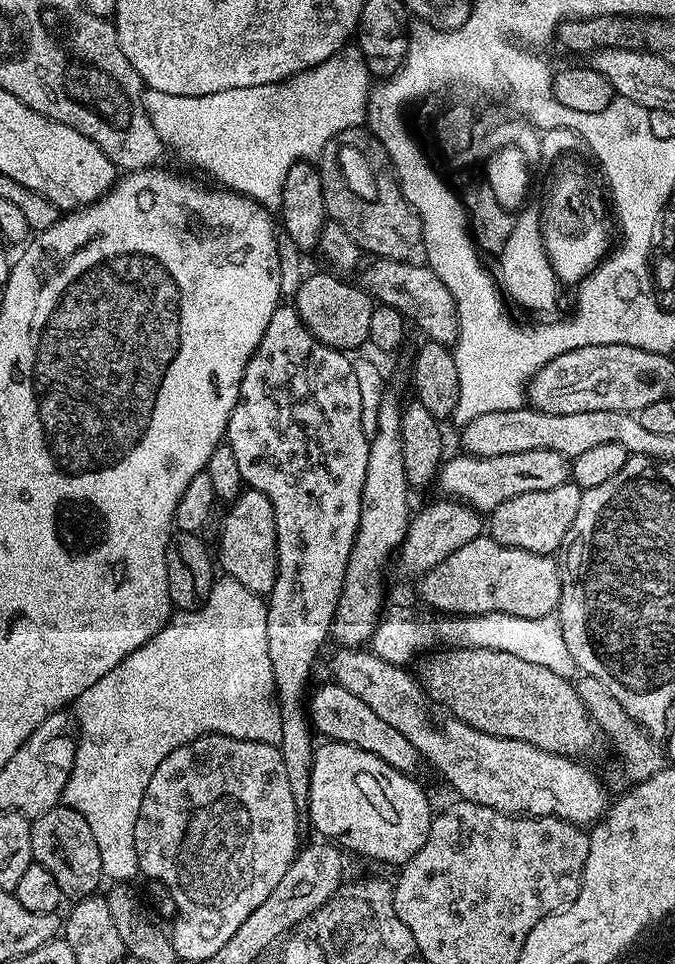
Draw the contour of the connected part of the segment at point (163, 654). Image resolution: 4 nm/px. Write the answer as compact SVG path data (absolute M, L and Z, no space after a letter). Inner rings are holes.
M217 579L202 607L195 608L193 612L177 611L168 623L162 626L162 630L158 630L158 634L154 634L154 638L150 638L150 642L138 646L138 650L134 650L134 654L130 654L122 662L118 662L118 666L114 666L114 670L110 670L110 674L106 674L106 678L98 678L98 682L94 682L94 686L90 686L90 690L82 690L82 694L76 700L74 705L74 723L78 729L76 757L74 766L68 774L62 800L67 807L78 810L78 814L82 814L82 818L86 818L86 823L94 834L94 842L98 842L98 854L102 854L102 870L109 881L112 879L112 882L132 882L132 879L140 872L138 850L134 850L134 826L138 822L138 810L142 806L146 786L150 786L150 778L154 778L154 770L158 770L158 766L162 766L162 758L166 758L166 754L178 750L178 746L209 734L242 738L250 742L266 742L277 746L282 742L282 718L279 707L274 703L272 667L270 666L270 654L266 650L267 617L268 605L265 597L246 590L246 586L242 586L242 582L237 580Z

